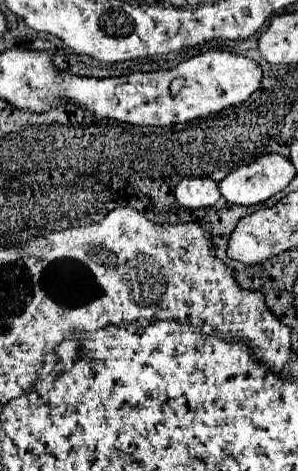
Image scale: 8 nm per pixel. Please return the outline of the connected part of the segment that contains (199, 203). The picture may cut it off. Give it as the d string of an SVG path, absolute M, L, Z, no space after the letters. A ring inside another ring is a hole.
M184 178L174 192L176 200L184 208L208 208L222 196L212 178Z

